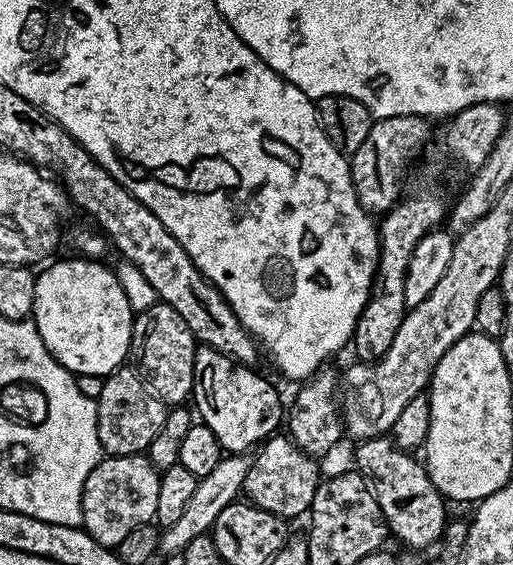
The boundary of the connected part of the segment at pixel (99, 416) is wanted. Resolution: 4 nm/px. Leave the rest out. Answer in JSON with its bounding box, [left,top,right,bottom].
[96,365,169,455]

